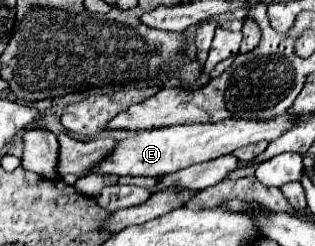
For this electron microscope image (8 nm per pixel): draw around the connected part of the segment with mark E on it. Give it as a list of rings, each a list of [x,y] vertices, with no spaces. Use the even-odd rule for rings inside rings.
[[[290,111],[266,119],[266,121],[252,121],[252,119],[228,119],[218,123],[184,123],[184,125],[170,125],[150,131],[140,131],[130,135],[128,139],[120,141],[120,147],[112,151],[100,167],[96,167],[96,173],[116,173],[116,175],[138,175],[138,177],[160,177],[174,171],[180,171],[184,167],[204,163],[222,155],[228,155],[236,151],[238,147],[258,143],[258,141],[274,141],[286,131],[294,129],[298,125],[298,117]]]

